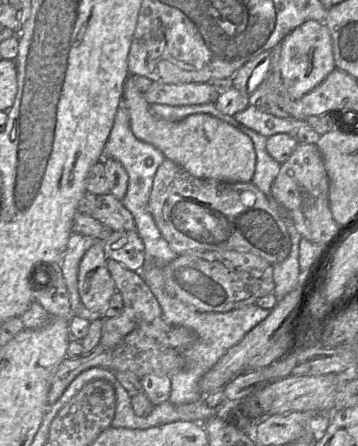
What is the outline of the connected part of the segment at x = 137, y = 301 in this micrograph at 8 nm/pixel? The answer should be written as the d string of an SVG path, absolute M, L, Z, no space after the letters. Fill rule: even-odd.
M108 259L107 266L115 282L116 292L119 291L122 294L123 311L117 317L103 317L102 337L92 352L79 358L66 357L60 363L47 396L49 410L60 399L73 380L91 368L98 367L110 371L132 372L140 379L148 374L168 375L170 377L183 366L183 360L176 349L159 344L154 339L144 335L139 328L140 324L148 324L162 316L159 302L142 279L141 274L129 270L113 259Z

